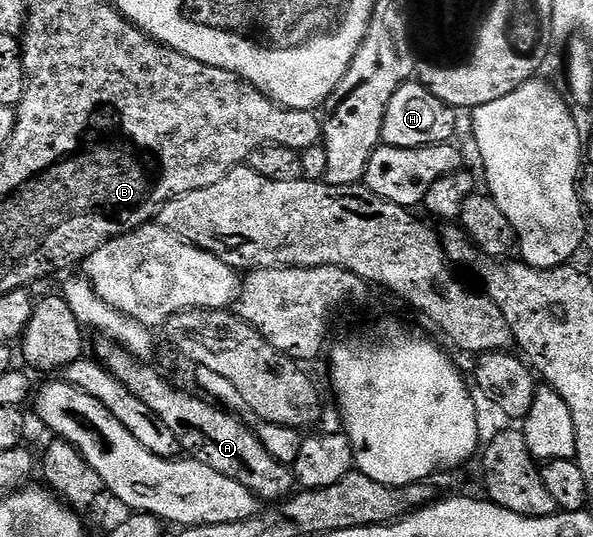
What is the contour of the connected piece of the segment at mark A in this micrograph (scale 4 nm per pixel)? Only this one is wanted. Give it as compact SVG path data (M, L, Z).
M99 340L95 346L94 357L110 372L113 377L125 384L145 408L153 408L157 416L169 432L179 441L179 449L184 455L196 458L201 464L209 464L221 476L229 476L229 480L237 480L237 484L245 484L255 493L256 498L275 504L286 499L292 493L296 485L292 467L282 466L269 452L265 452L265 444L259 442L259 438L250 425L238 422L231 414L170 386L151 364L144 364L118 342Z

